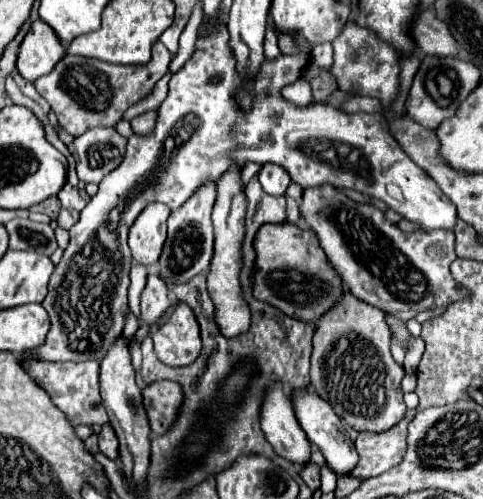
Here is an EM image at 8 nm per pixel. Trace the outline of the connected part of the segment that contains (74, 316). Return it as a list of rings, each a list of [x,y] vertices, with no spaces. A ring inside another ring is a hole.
[[[223,24],[221,28],[217,28],[211,36],[207,36],[207,40],[197,40],[197,50],[193,58],[183,66],[181,72],[173,74],[169,80],[169,94],[159,108],[157,126],[153,134],[129,138],[123,162],[101,180],[99,192],[81,210],[81,220],[69,230],[71,234],[69,246],[65,248],[61,262],[55,266],[55,272],[49,282],[49,294],[43,300],[43,308],[47,310],[51,320],[47,340],[43,348],[35,348],[35,352],[27,352],[25,356],[35,356],[35,360],[47,360],[47,362],[103,360],[103,356],[111,348],[111,342],[115,342],[121,336],[125,328],[125,316],[129,314],[127,288],[129,288],[129,270],[133,258],[127,246],[127,232],[131,224],[141,214],[141,210],[151,202],[163,202],[171,210],[179,208],[199,188],[199,184],[203,184],[203,180],[217,182],[217,178],[231,166],[231,162],[245,164],[251,160],[257,164],[265,164],[265,162],[279,164],[291,174],[291,180],[297,182],[301,188],[333,184],[337,188],[355,190],[355,178],[357,178],[361,194],[383,200],[403,218],[417,222],[421,230],[435,230],[435,228],[453,230],[457,220],[455,204],[451,204],[451,200],[439,190],[435,180],[429,174],[425,174],[423,168],[419,168],[413,160],[409,160],[409,156],[397,146],[397,142],[387,130],[385,118],[379,112],[347,114],[327,104],[315,104],[303,108],[283,100],[283,96],[279,94],[281,88],[301,78],[301,70],[303,66],[309,64],[309,52],[313,48],[309,42],[297,36],[295,40],[303,48],[299,54],[295,56],[281,54],[275,60],[265,60],[265,64],[261,66],[257,82],[251,86],[251,92],[255,94],[255,108],[251,112],[239,110],[233,98],[233,92],[239,86],[243,86],[245,80],[235,70],[235,58],[231,56],[231,48],[227,44],[229,42],[227,26]],[[167,138],[173,144],[169,154],[165,152]]]

